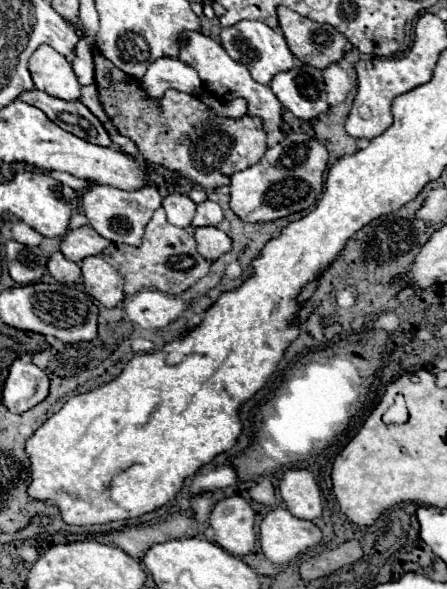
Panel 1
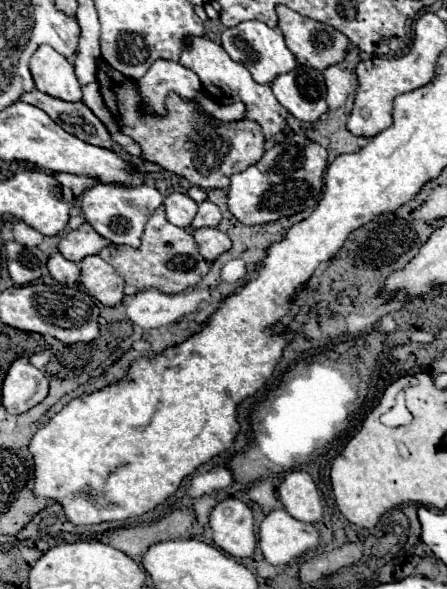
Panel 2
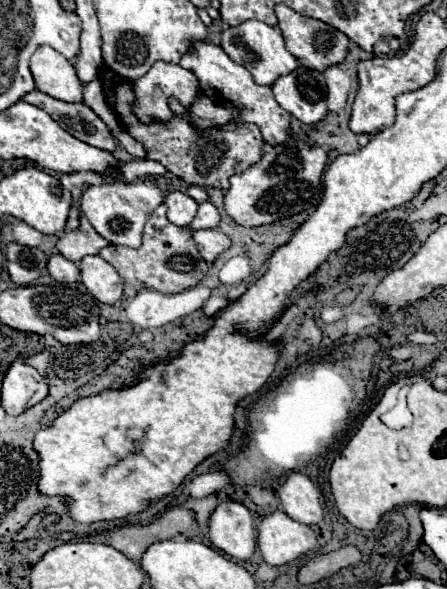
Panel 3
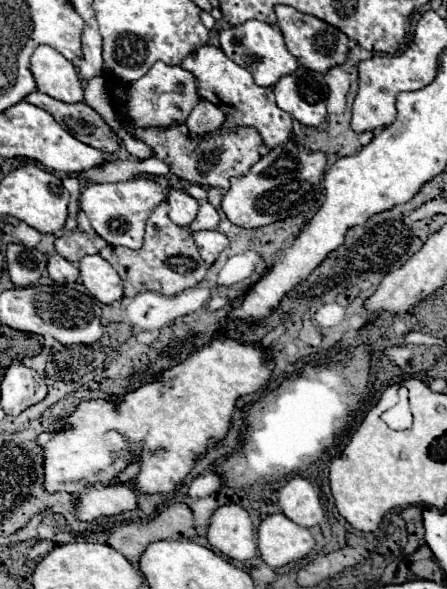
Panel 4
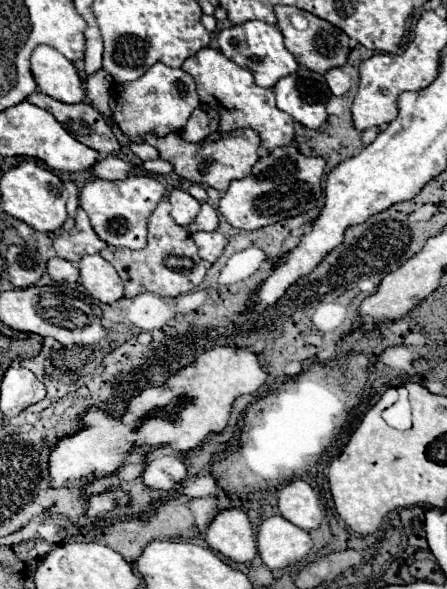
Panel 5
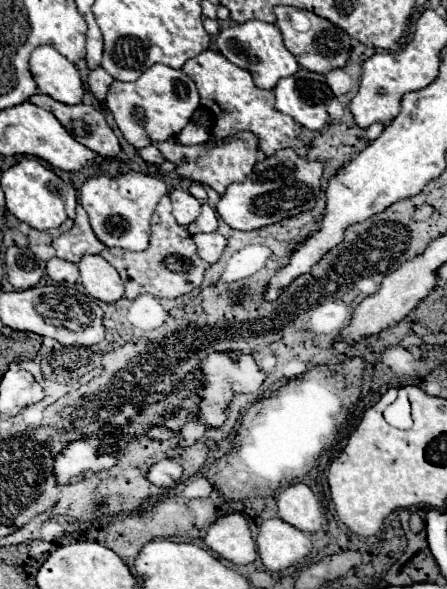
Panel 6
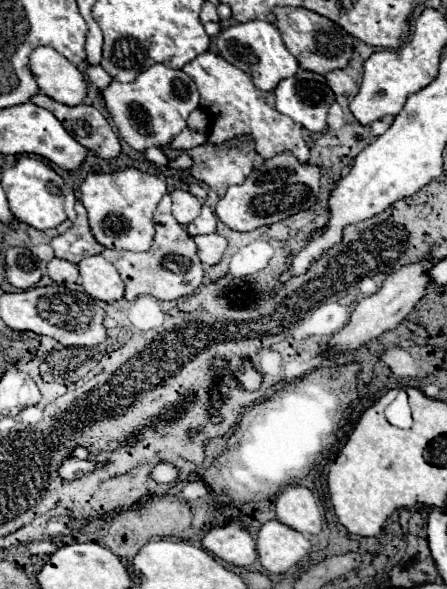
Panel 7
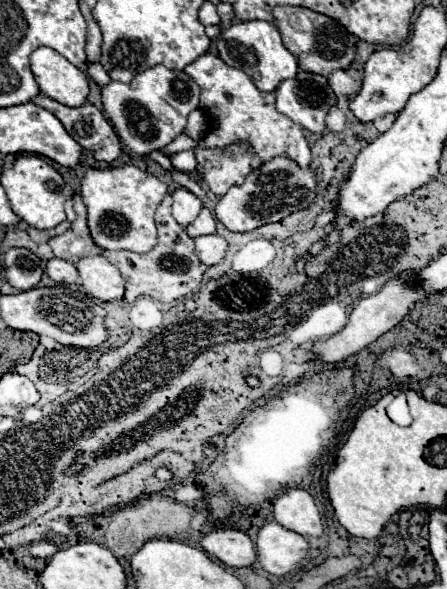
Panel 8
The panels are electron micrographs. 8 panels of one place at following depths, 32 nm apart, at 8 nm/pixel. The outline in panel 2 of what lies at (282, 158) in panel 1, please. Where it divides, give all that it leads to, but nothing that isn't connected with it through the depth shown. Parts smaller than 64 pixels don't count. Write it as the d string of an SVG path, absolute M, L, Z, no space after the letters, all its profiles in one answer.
M290 134L262 156L260 164L246 168L230 178L228 190L228 210L242 224L264 224L274 222L282 216L292 216L296 212L314 208L322 196L322 180L326 172L328 152L318 142L306 136Z

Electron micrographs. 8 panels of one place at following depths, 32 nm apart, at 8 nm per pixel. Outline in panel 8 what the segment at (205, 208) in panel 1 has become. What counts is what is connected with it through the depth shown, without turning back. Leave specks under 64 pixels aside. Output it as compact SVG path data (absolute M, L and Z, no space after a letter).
M204 206L202 212L198 214L198 218L186 226L186 232L188 236L196 238L196 236L202 236L202 234L214 234L216 232L216 220L214 220L214 214Z

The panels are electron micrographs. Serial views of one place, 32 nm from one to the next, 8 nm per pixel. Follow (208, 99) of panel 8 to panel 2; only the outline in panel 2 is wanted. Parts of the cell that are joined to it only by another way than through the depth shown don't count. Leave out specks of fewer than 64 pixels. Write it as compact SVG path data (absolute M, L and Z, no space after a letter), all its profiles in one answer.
M192 36L190 38L190 44L182 50L182 56L180 56L180 64L184 64L186 68L192 68L200 80L202 80L202 88L212 94L212 96L222 96L224 98L230 98L230 100L242 100L246 104L246 114L244 118L248 120L256 120L260 126L262 126L262 132L266 138L272 138L274 134L278 136L278 140L282 140L282 130L286 126L286 108L274 98L270 86L262 86L262 84L256 84L252 80L252 74L248 72L246 66L234 62L222 46L218 46L216 42L212 42L210 38L206 36Z

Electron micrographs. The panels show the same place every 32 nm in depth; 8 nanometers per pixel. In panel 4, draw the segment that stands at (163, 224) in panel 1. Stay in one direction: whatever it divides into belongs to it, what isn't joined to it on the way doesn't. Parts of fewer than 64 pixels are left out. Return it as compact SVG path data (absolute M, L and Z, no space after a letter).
M162 202L146 222L144 246L140 250L124 248L124 246L106 246L100 256L110 262L120 278L124 280L124 296L136 296L142 290L160 292L166 296L180 294L188 288L194 288L206 274L208 266L198 254L198 246L194 244L192 230L184 226L176 226L168 218L168 204Z

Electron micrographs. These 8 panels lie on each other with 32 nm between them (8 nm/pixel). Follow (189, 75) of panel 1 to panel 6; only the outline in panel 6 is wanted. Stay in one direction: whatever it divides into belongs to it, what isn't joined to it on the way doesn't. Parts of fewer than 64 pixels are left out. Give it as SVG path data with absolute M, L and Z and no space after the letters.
M164 64L150 66L136 82L114 82L106 102L120 132L134 148L148 146L152 140L160 142L176 136L200 106L194 80L182 70L174 70Z

